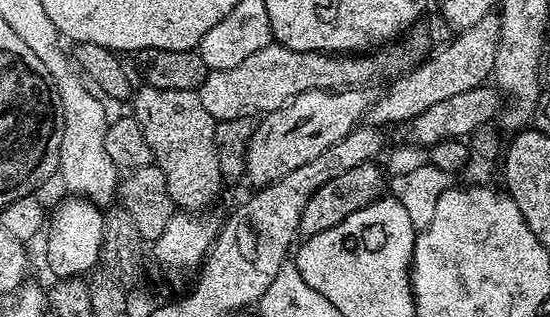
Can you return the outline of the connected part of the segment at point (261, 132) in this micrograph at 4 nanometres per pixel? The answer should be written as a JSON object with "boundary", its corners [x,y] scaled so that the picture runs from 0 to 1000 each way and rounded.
{"boundary":[[[655,274],[651,281],[571,281],[560,293],[540,300],[522,328],[513,331],[504,350],[484,360],[465,391],[464,423],[449,454],[449,527],[445,536],[447,568],[458,571],[458,587],[476,590],[495,584],[505,558],[516,558],[525,539],[540,539],[540,527],[555,527],[562,502],[576,502],[591,464],[605,464],[627,426],[635,426],[665,372],[675,347],[675,325],[682,315],[685,293],[675,274]]]}

